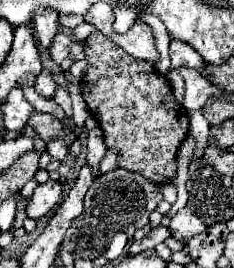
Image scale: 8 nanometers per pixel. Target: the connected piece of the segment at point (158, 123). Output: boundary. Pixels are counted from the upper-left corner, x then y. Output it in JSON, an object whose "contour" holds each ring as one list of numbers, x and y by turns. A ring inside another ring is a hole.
{"contour":[[93,31,87,37,87,47,85,47,85,59,89,61,89,69,81,81,83,89,83,99,93,113,93,117,99,121,103,133,105,133,105,143,109,149,117,149,119,157,117,163,121,169,141,173,147,181,163,187,171,183,177,175,177,153,185,137,189,135,189,115,175,95,169,91,169,83,163,77,157,77,157,71,151,63,143,63,131,55,127,55,121,47,117,47,111,39,107,39,103,33]]}

